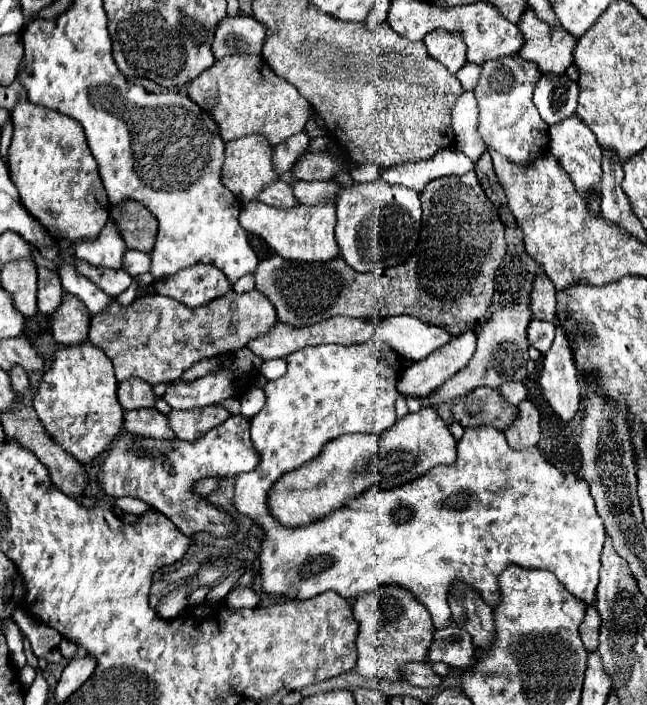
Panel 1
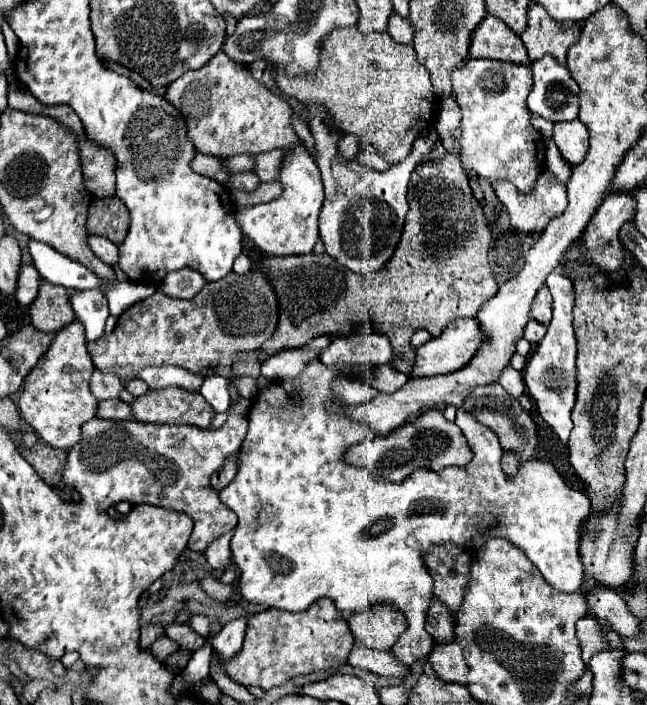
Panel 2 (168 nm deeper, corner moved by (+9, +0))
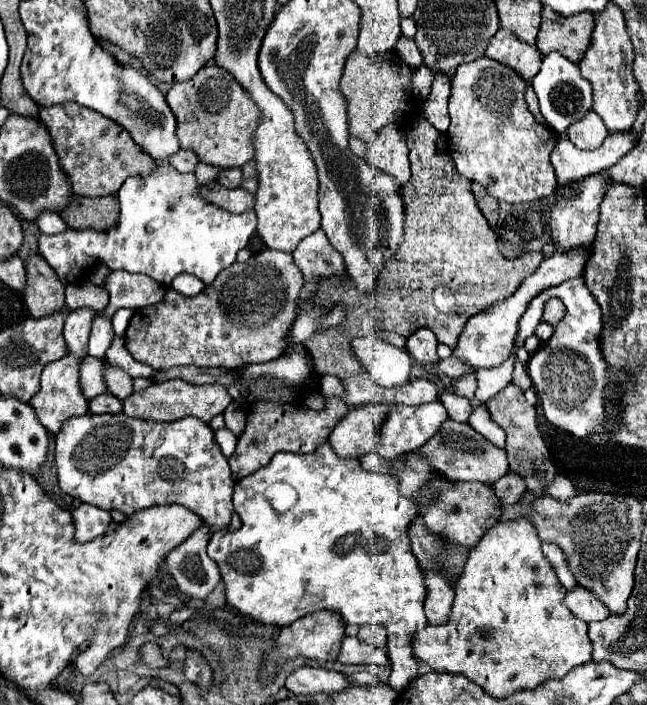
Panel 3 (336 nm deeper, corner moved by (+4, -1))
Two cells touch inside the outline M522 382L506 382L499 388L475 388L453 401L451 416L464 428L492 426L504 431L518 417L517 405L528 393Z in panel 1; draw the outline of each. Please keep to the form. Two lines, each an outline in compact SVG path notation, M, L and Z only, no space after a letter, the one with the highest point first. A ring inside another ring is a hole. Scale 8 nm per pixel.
M506 382L499 388L499 393L502 394L502 399L510 405L510 407L517 407L522 400L525 400L528 393L522 382Z
M480 387L453 401L451 416L464 429L487 425L504 431L517 419L518 410L502 399L499 390Z

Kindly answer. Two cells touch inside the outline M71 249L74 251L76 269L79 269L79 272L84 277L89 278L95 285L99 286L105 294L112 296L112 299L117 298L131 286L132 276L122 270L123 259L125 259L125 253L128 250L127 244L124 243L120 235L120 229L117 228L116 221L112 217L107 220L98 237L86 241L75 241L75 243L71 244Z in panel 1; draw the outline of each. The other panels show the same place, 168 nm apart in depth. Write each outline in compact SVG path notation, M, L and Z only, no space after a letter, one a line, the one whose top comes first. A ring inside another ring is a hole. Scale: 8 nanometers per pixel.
M110 217L99 232L98 237L86 241L75 241L71 244L74 257L97 268L113 270L123 269L123 259L127 253L127 244L124 243L117 228L116 221Z
M74 257L74 263L76 269L79 269L84 277L93 281L105 294L112 296L112 299L117 298L124 290L127 290L133 281L132 276L125 270L97 268L78 260L77 257Z

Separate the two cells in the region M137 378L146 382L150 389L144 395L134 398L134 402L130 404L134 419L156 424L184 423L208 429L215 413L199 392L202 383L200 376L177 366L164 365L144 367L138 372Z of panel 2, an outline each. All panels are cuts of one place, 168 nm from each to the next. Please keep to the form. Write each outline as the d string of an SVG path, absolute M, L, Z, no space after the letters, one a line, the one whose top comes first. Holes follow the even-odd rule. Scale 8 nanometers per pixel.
M164 365L161 367L144 367L138 372L138 379L143 380L150 389L166 389L168 386L179 386L181 389L195 393L200 390L202 378L186 369Z
M179 386L148 389L130 404L132 415L139 422L156 424L184 423L207 428L214 417L214 409L199 391L189 393Z

